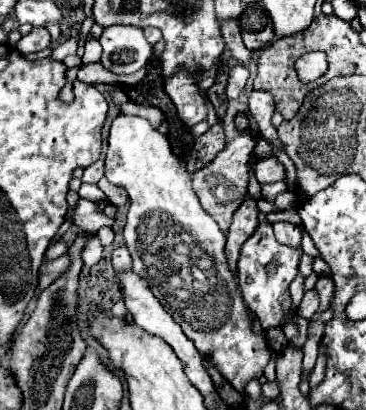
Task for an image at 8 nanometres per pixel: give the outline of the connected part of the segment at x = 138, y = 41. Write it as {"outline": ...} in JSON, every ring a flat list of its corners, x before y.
{"outline":[[108,26,100,36,102,64,114,74,134,74,152,56,152,44,138,26]]}

